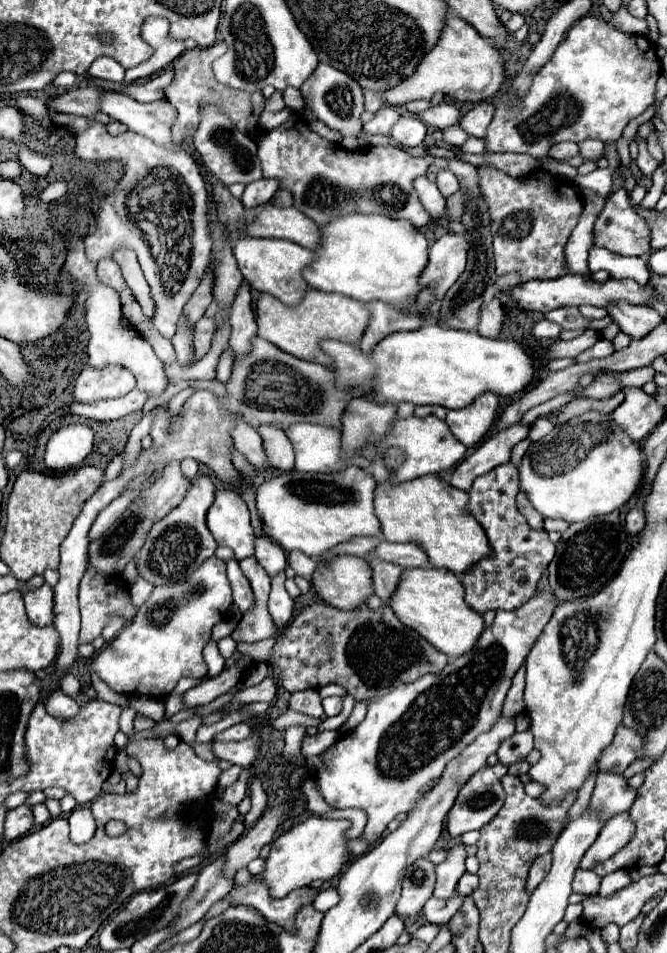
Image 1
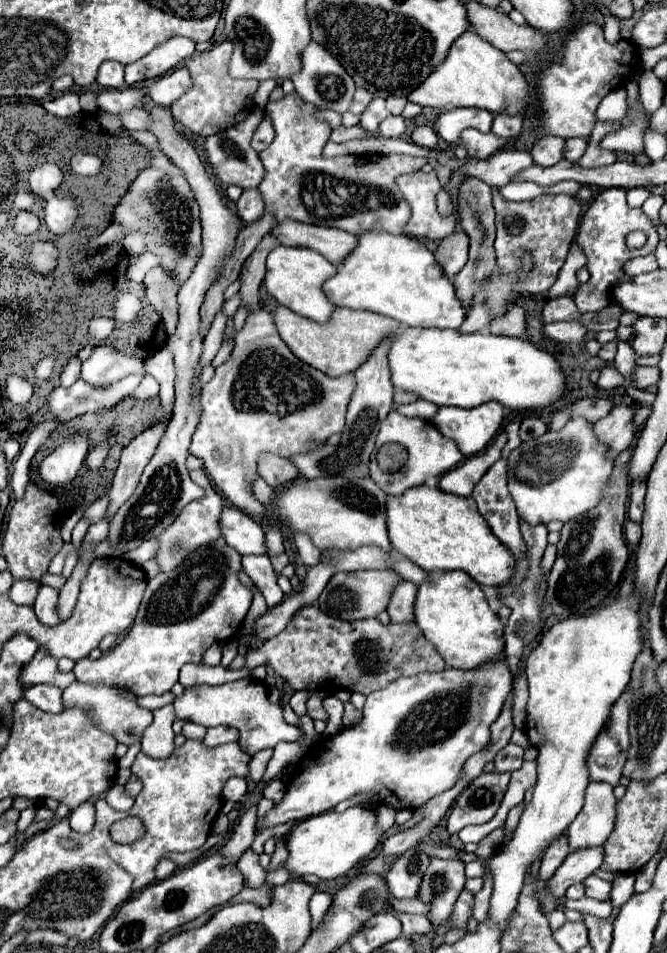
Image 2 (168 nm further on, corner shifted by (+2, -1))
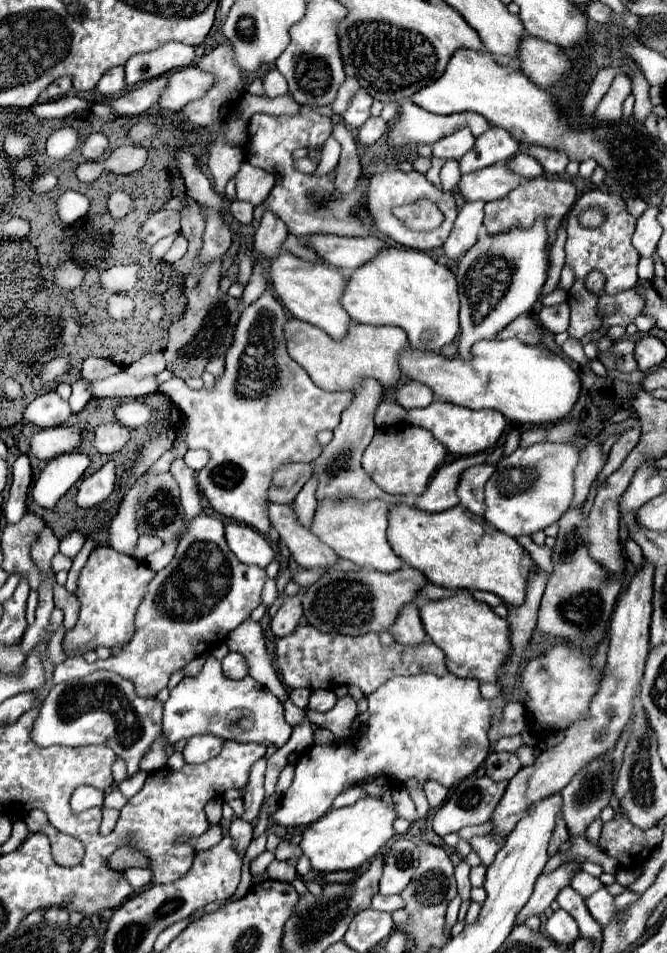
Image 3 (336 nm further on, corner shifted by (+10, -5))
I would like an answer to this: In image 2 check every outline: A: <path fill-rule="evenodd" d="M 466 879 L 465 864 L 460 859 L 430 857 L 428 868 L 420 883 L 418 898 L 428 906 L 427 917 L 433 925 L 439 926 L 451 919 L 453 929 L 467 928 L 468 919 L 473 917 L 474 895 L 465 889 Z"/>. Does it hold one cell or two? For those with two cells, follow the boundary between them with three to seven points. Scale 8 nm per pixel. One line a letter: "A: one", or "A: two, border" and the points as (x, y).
A: two, border (465, 889), (457, 896), (453, 903), (449, 918)

